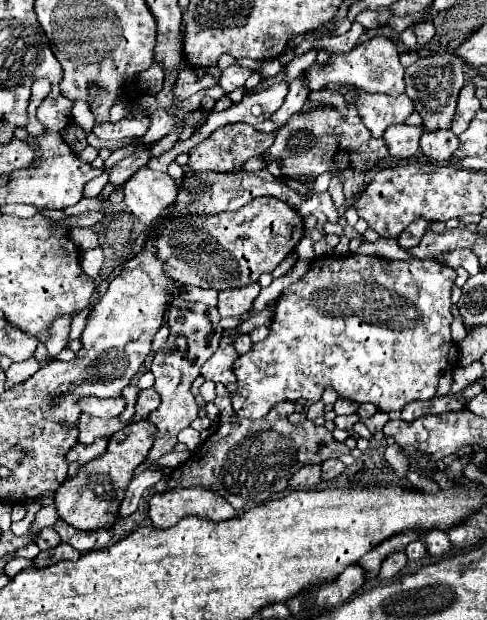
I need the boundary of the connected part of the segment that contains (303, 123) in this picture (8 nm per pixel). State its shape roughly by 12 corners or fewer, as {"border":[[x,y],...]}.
{"border":[[354,95],[296,113],[264,153],[306,183],[344,165],[340,181],[388,155],[358,117]]}

